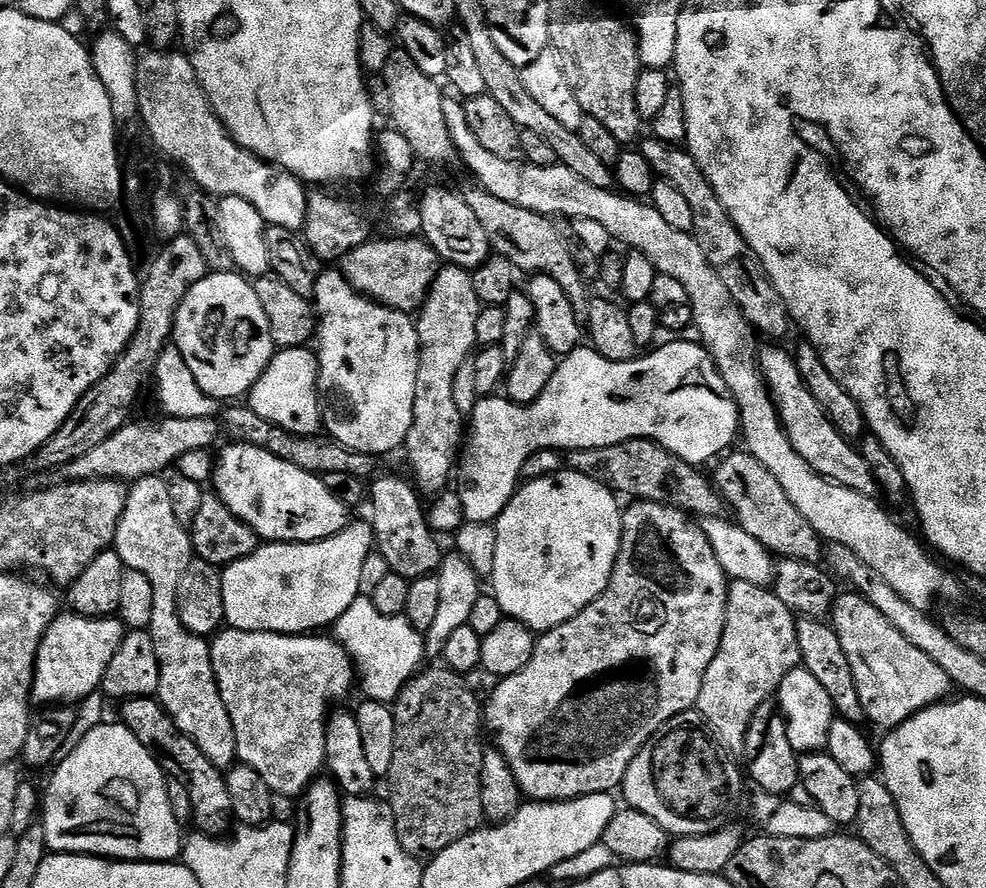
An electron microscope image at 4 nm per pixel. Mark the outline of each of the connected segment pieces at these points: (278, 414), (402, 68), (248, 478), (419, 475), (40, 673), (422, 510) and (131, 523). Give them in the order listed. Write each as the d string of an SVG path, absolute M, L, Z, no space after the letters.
M311 347L281 348L272 357L266 370L258 378L251 392L246 397L247 407L254 410L261 418L266 418L274 426L282 426L282 430L290 430L295 436L315 436L321 431L324 414L322 411L322 393L320 390L320 357Z
M402 50L393 51L390 62L386 62L382 73L386 85L390 86L391 99L394 101L394 112L390 117L391 127L410 142L410 150L414 150L417 161L428 164L457 163L456 143L450 134L450 126L446 124L444 109L445 89L439 88L433 77L422 74L414 63L414 58Z
M235 442L227 445L225 450L216 460L214 473L215 495L230 506L230 510L246 526L250 526L260 536L261 541L277 540L277 545L286 544L309 544L330 538L338 534L348 523L350 523L350 510L328 487L324 485L321 477L312 472L302 470L290 462L282 462L282 458L274 458L266 449L258 446L246 446Z
M444 264L434 278L434 286L430 286L430 294L423 308L418 313L416 329L420 339L420 365L418 366L418 382L414 390L414 422L402 445L408 451L408 464L416 471L414 484L425 497L436 498L449 487L448 479L453 479L462 445L466 440L466 416L458 410L454 403L454 380L458 378L458 370L473 359L478 345L478 314L482 305L478 298L478 290L474 290L472 272L459 268L454 264Z
M57 615L38 646L32 698L40 706L76 706L87 696L97 695L104 683L106 666L118 654L126 629L116 618L86 618Z
M377 475L370 484L370 504L371 500L372 517L370 517L370 523L372 533L376 536L375 547L382 554L382 558L386 558L389 569L410 582L423 576L437 575L440 570L442 551L440 552L440 544L436 541L438 539L437 533L429 524L429 513L426 511L426 504L423 504L425 501L422 499L421 493L414 487L413 481L411 479L403 480L400 476Z
M163 475L147 476L128 488L128 501L118 522L114 551L122 558L125 568L146 574L150 586L154 586L154 618L150 631L160 663L160 703L170 718L174 718L178 730L185 732L214 766L221 770L233 767L238 760L236 735L214 678L212 645L205 637L191 633L179 620L176 609L179 582L194 553L189 529L174 518Z

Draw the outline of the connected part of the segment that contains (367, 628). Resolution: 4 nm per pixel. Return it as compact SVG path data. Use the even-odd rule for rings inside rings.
M367 595L357 596L356 601L338 618L334 625L334 638L354 661L358 688L369 700L377 700L389 706L395 705L400 691L421 671L420 663L426 660L425 637L406 617L387 616L374 606ZM336 631L336 632L335 632Z

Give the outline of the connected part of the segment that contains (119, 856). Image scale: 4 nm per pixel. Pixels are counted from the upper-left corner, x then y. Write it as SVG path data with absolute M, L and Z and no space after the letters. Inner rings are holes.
M119 722L100 724L70 758L55 765L56 773L42 796L42 823L49 849L56 854L98 856L117 862L172 862L182 852L182 825L174 818L168 797L168 780L150 750Z

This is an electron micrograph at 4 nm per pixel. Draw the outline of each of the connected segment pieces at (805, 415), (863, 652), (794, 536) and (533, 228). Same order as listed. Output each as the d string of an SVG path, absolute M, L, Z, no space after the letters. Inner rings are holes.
M766 346L760 348L760 373L768 384L768 393L772 395L773 402L784 424L786 434L790 438L790 446L798 450L798 455L820 476L833 480L835 484L846 486L858 494L879 497L881 495L878 482L874 478L872 468L866 466L866 458L850 443L839 430L828 421L822 406L814 402L814 394L806 386L802 374L798 374L796 357L784 346Z
M859 592L845 593L845 596L844 593L837 595L830 623L842 642L842 650L846 650L850 670L854 670L854 682L858 698L862 698L867 723L891 730L924 708L947 701L954 692L950 674L946 674L934 658L922 654L918 646L906 642L897 628L878 614Z
M746 450L736 451L729 451L715 465L717 468L714 471L714 487L723 496L725 505L731 511L732 508L736 511L735 523L740 524L752 540L762 542L762 546L766 546L773 557L820 564L822 541L814 526L810 526L810 522L798 514L798 506L786 498L778 478L774 478L774 474L770 474L770 470L766 470L758 458Z
M471 186L463 189L462 195L466 206L474 210L478 222L482 222L482 230L486 230L486 238L490 238L490 246L495 255L510 258L524 274L539 274L554 278L562 290L566 290L566 298L574 302L574 310L581 314L587 313L590 293L584 283L585 277L579 265L572 257L573 245L556 229L555 219L538 214L534 210L526 210L522 206L514 206L514 202L504 202L496 198L485 188Z

